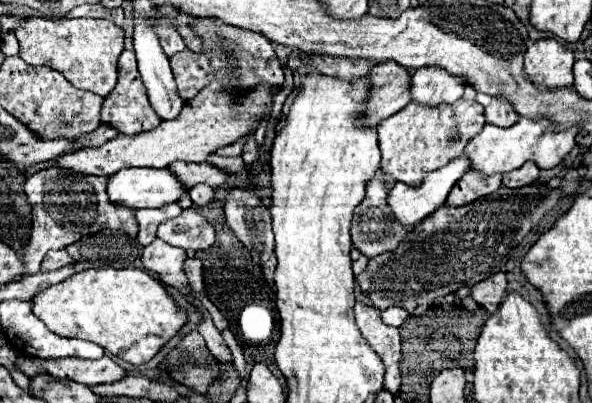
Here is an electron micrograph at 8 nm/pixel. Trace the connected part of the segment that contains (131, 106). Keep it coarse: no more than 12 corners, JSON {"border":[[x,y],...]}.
{"border":[[134,50],[118,60],[118,84],[102,122],[128,136],[162,122],[152,110]]}

